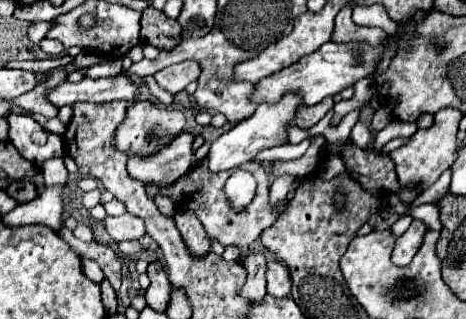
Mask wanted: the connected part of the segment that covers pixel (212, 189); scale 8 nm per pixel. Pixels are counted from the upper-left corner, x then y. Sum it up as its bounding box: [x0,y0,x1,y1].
[147,159,285,247]

